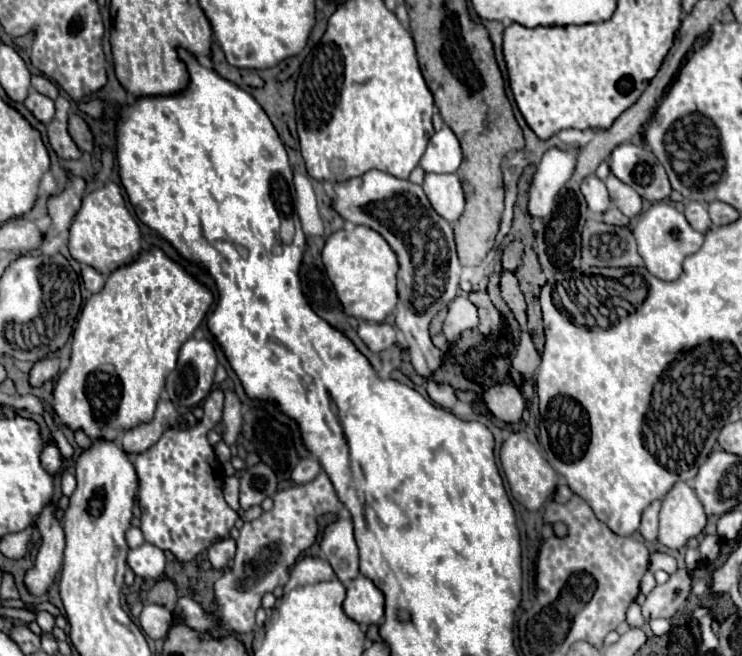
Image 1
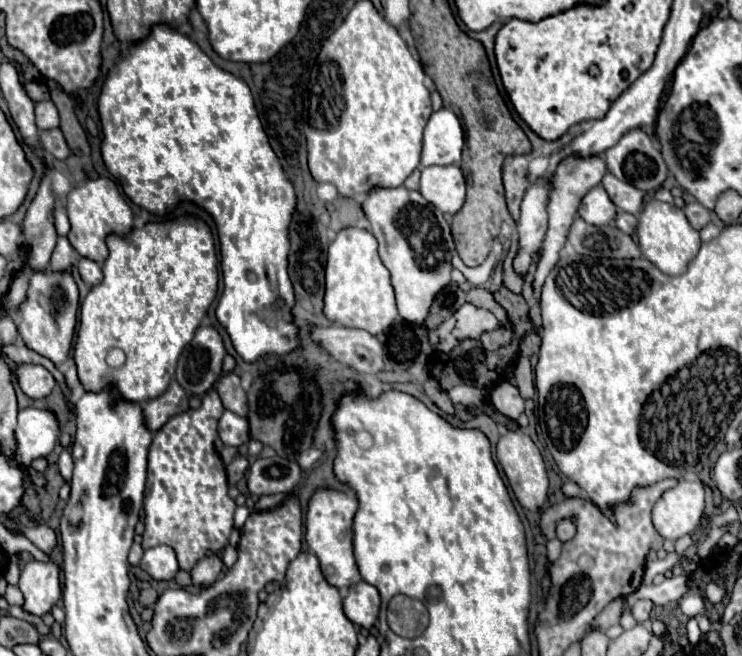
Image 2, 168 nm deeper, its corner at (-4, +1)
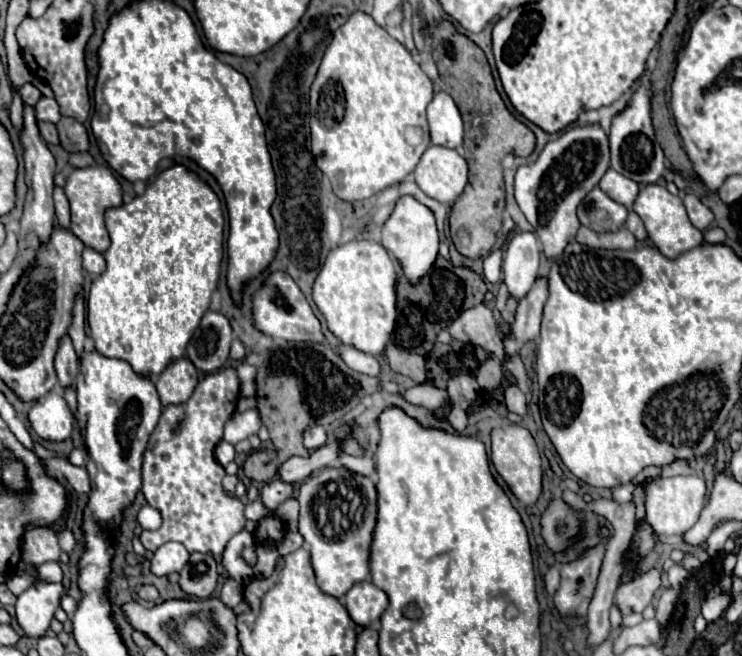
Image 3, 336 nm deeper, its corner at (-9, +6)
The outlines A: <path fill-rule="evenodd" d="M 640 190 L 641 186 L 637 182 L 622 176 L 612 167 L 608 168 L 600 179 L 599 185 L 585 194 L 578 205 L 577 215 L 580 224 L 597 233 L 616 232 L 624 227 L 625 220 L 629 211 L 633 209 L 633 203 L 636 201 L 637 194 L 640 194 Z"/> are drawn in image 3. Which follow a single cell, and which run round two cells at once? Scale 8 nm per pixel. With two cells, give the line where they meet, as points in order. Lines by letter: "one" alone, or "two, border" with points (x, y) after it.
A: two, border (599, 185), (605, 193), (621, 203), (628, 211)

